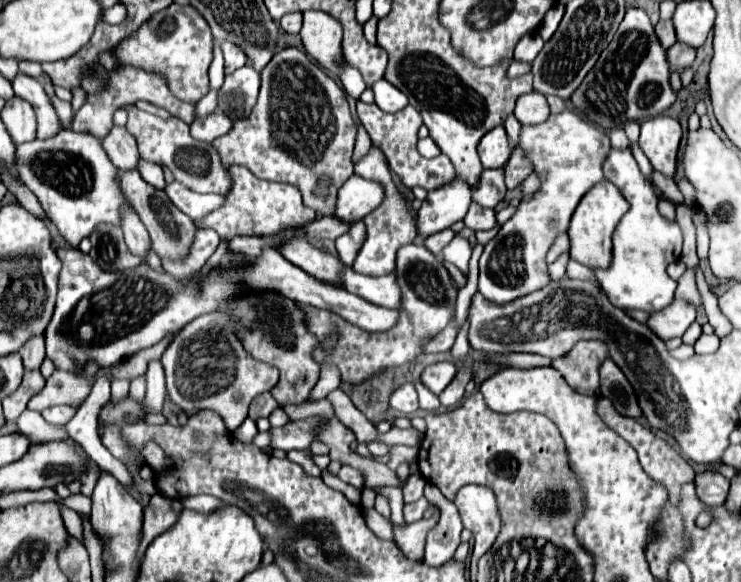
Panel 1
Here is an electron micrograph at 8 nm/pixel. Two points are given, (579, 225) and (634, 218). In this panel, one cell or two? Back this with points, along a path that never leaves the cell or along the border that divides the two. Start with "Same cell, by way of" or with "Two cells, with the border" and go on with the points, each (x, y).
Two cells, with the border (593, 269), (608, 269), (611, 266), (613, 258), (613, 233), (622, 216), (629, 210), (628, 201), (621, 195), (618, 187), (605, 179)

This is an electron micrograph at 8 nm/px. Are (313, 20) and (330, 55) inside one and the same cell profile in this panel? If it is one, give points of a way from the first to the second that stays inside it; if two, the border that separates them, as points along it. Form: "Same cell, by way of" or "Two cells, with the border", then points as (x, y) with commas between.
Same cell, by way of (325, 34)

